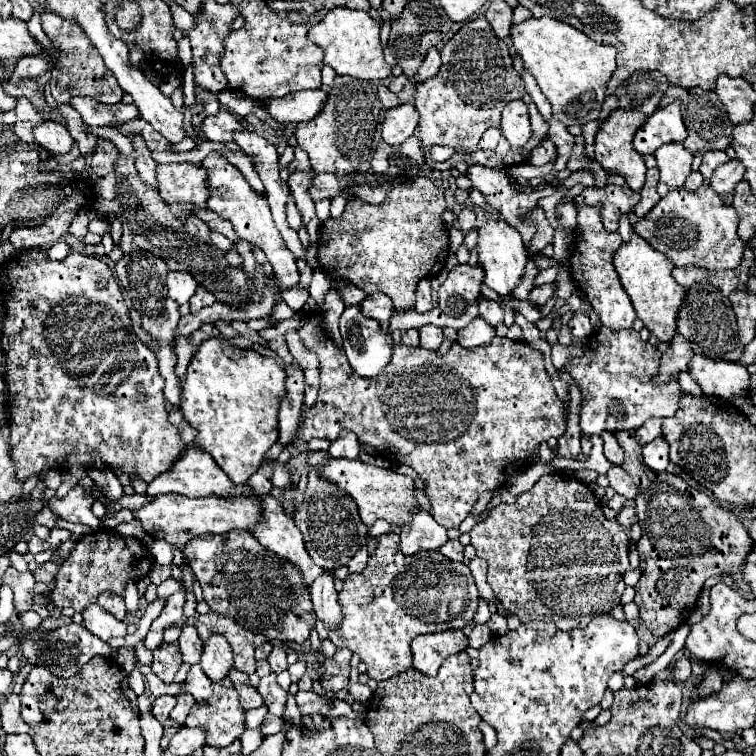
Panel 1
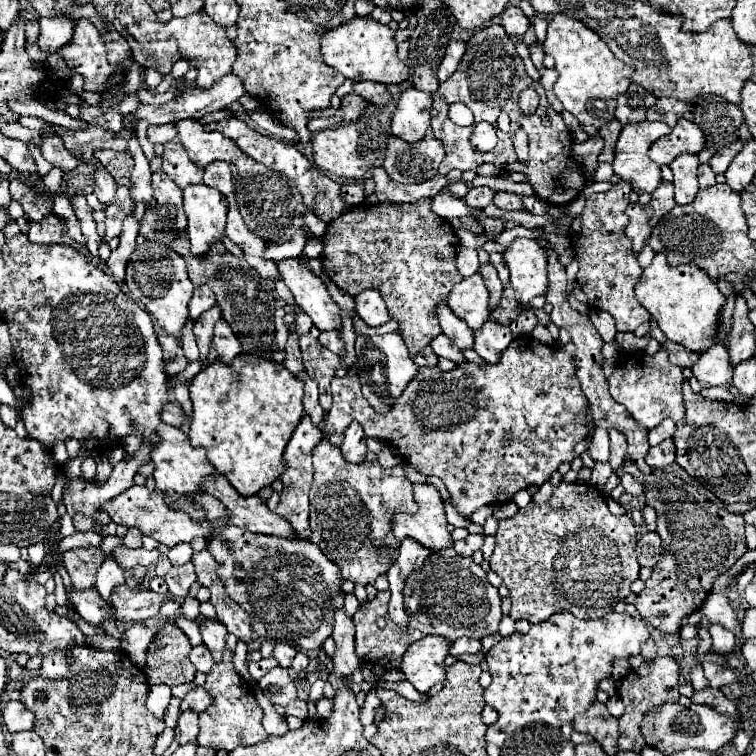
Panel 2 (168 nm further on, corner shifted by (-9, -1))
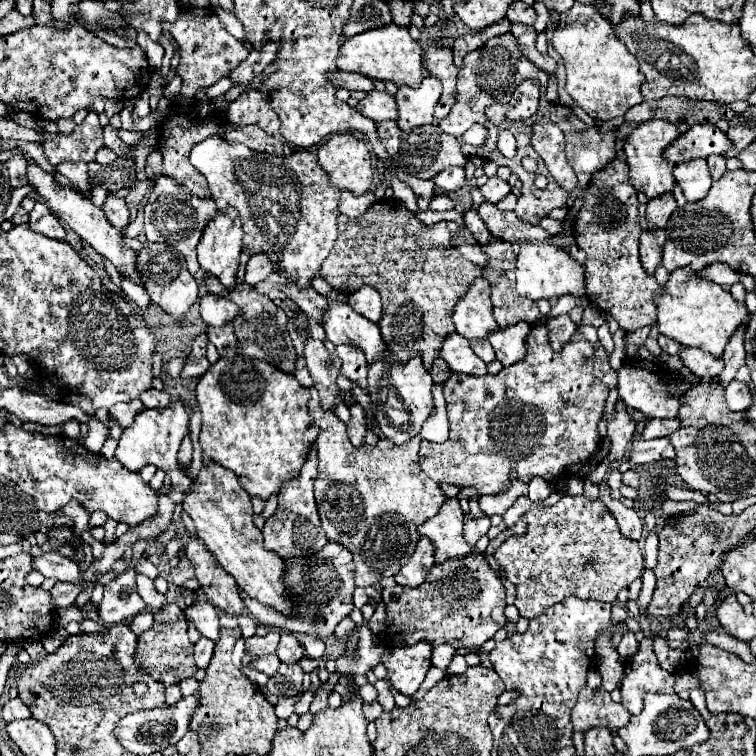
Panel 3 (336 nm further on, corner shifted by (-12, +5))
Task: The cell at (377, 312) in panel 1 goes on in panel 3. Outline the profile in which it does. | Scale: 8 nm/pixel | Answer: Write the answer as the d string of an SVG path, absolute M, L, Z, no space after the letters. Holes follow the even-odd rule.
M364 286L356 292L352 292L348 296L348 304L352 304L352 310L356 310L358 314L362 314L364 318L368 318L370 322L380 322L382 318L382 302L380 302L380 294L376 288L372 286Z

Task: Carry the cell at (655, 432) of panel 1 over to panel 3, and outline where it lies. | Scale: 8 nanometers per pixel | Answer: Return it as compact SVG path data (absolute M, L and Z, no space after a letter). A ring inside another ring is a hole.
M652 418L652 420L648 420L648 424L642 430L642 438L652 440L652 438L660 438L660 436L670 436L678 428L678 424L680 424L678 418L672 418L672 420Z

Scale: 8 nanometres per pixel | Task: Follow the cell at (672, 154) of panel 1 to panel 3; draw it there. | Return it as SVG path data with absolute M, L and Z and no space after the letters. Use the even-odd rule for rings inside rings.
M694 158L688 162L676 164L674 166L674 178L682 186L688 202L702 200L712 186L712 178L710 178L710 172L708 172L704 158Z

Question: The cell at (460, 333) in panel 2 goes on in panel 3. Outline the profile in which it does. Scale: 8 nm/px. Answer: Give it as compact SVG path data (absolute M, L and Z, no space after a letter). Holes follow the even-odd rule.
M472 340L470 346L474 348L474 354L478 354L484 362L492 362L496 356L494 356L494 348L490 346L488 340Z

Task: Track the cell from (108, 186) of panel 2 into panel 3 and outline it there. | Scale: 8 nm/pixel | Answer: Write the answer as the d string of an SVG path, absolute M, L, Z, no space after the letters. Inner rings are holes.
M108 194L108 198L106 198L102 210L104 210L104 214L106 214L106 218L110 220L112 226L122 228L122 226L128 224L130 212L128 212L128 206L126 206L124 198L116 198L114 194Z

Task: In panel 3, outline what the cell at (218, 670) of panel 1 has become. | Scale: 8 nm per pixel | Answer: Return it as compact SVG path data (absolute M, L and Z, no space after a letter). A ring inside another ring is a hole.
M196 602L196 604L188 606L184 612L186 612L186 618L194 622L194 626L198 628L198 632L204 638L208 638L212 642L220 640L218 610L210 602Z

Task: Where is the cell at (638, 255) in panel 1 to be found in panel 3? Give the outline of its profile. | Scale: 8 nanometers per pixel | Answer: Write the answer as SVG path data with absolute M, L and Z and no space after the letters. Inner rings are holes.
M678 268L670 274L668 282L660 296L654 296L654 304L658 308L660 334L674 338L682 346L694 346L712 356L720 358L726 342L734 334L734 330L746 320L746 306L738 304L730 292L720 288L716 282L698 276L690 268Z

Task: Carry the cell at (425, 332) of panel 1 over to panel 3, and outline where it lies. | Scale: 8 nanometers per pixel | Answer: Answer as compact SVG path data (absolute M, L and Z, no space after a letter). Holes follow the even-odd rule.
M452 332L444 338L440 356L446 360L452 372L472 374L472 376L486 374L486 364L472 352L468 340L464 340L464 336L460 336L458 332Z

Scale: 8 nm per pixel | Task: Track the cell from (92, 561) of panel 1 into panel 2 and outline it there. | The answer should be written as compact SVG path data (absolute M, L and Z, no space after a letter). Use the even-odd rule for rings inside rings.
M75 548L63 552L61 564L69 572L73 588L85 590L95 586L95 574L105 558L107 554L101 548Z

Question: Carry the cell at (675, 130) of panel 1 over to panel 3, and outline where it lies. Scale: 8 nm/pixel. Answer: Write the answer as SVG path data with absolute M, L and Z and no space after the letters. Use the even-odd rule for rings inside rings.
M694 124L668 148L664 148L662 154L670 164L678 164L692 158L708 158L710 154L724 154L730 144L732 142L728 140L728 136L714 124Z

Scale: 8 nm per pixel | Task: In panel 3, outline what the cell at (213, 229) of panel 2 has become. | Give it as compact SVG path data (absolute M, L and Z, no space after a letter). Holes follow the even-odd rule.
M226 208L224 212L216 212L214 218L210 218L210 222L206 224L200 244L198 244L198 262L202 266L202 270L206 270L208 274L214 274L220 278L220 282L226 288L232 288L236 282L236 268L238 268L238 256L242 252L242 226L240 226L240 216L236 212L236 208Z

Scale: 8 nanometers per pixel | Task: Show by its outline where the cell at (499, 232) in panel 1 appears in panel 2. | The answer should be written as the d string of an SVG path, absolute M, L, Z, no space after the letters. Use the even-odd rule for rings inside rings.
M517 238L503 254L511 272L515 300L527 304L535 296L543 296L549 286L545 248L529 238Z

